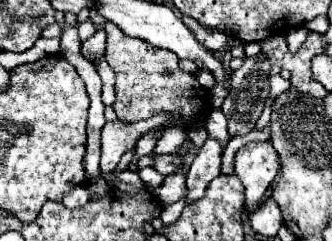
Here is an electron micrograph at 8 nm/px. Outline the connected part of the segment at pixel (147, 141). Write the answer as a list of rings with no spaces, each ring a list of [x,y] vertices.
[[[156,127],[156,129],[152,129],[148,135],[144,135],[144,137],[138,141],[138,145],[136,145],[136,157],[134,157],[134,161],[130,163],[130,171],[136,171],[136,161],[138,161],[140,157],[150,155],[150,153],[154,151],[154,147],[156,147],[156,143],[158,143],[160,137],[162,137],[162,127]]]

